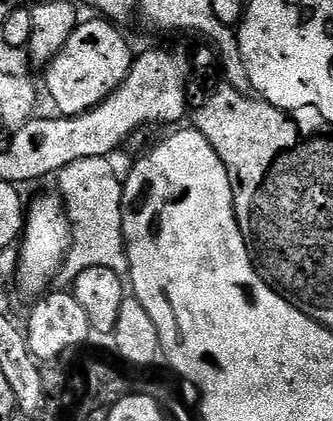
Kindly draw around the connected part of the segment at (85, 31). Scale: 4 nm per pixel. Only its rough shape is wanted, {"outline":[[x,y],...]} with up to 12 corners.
{"outline":[[107,20],[81,21],[44,82],[82,114],[128,75],[134,50]]}

